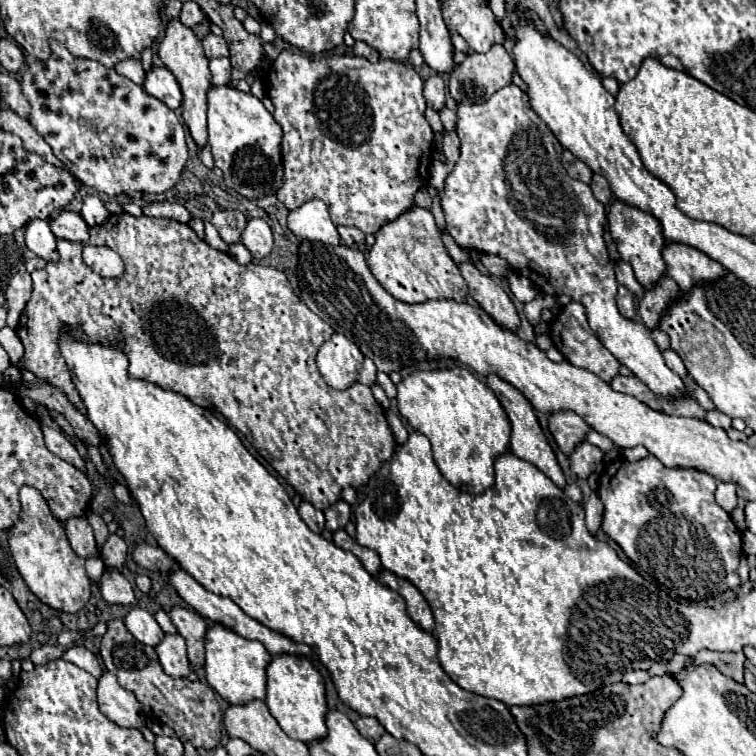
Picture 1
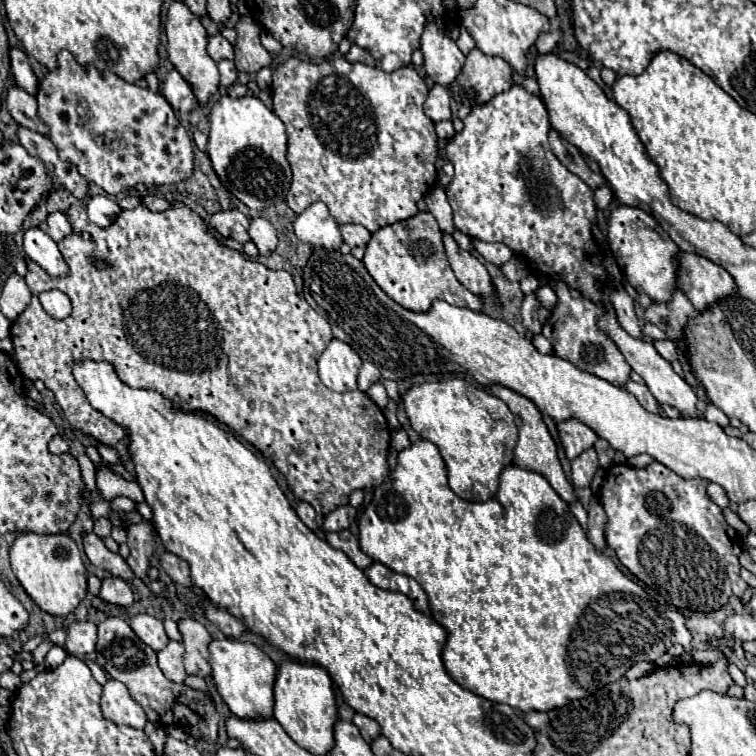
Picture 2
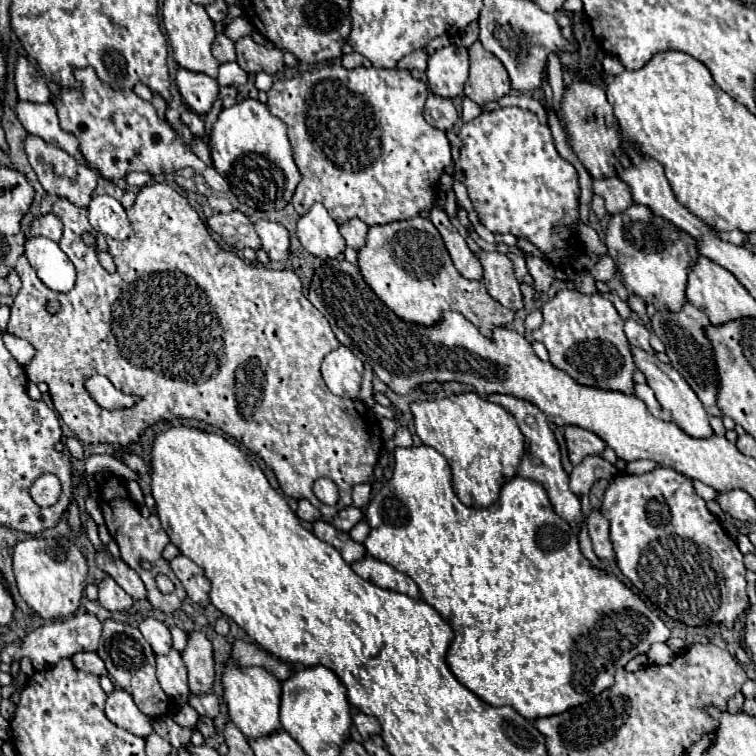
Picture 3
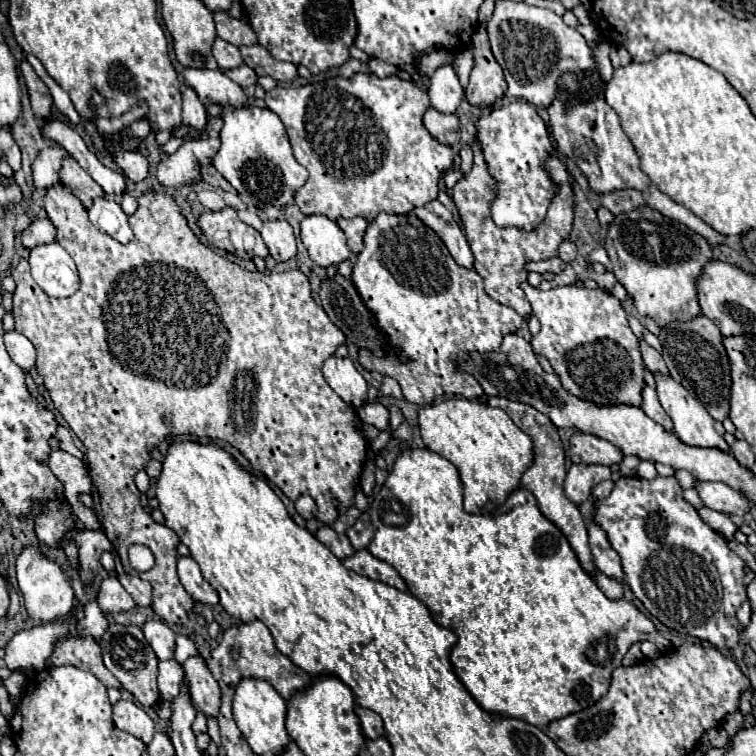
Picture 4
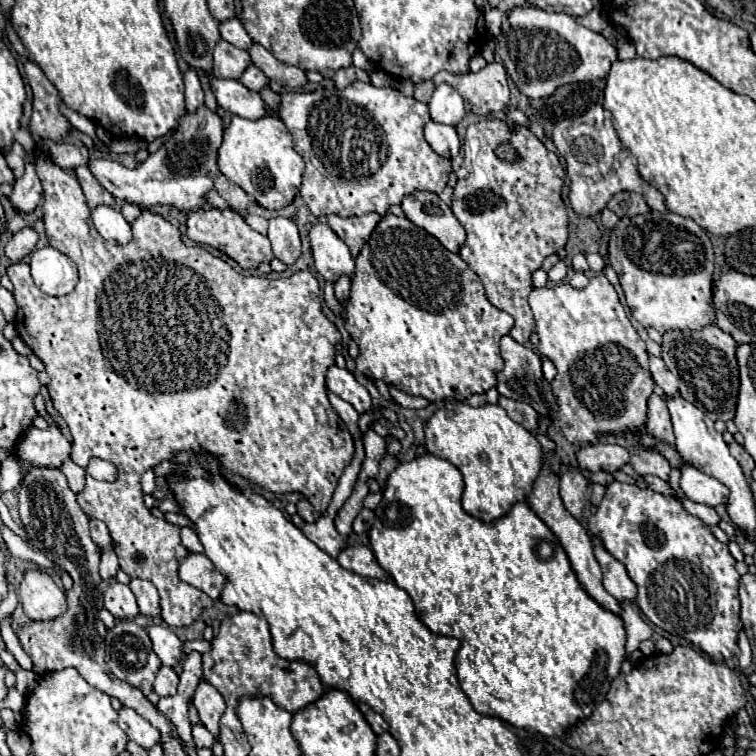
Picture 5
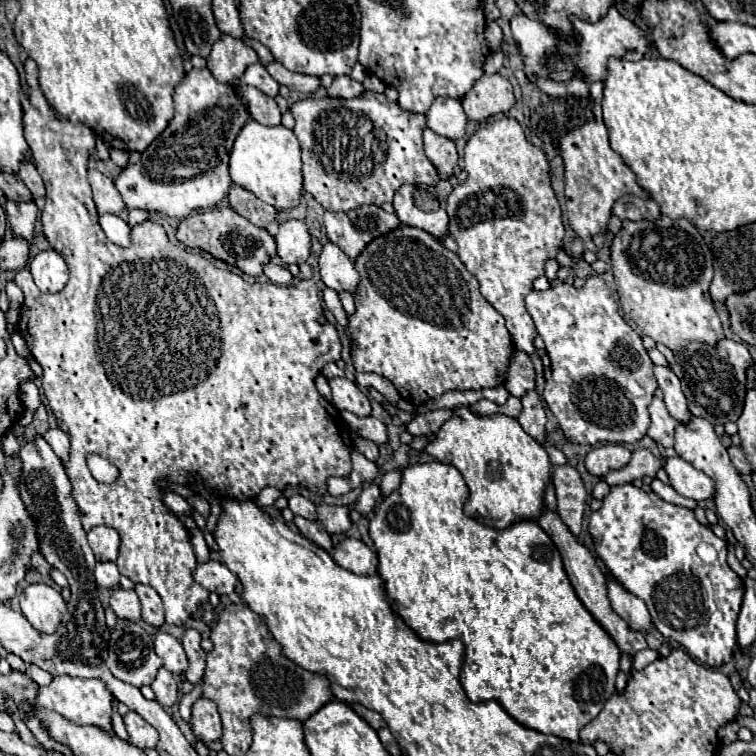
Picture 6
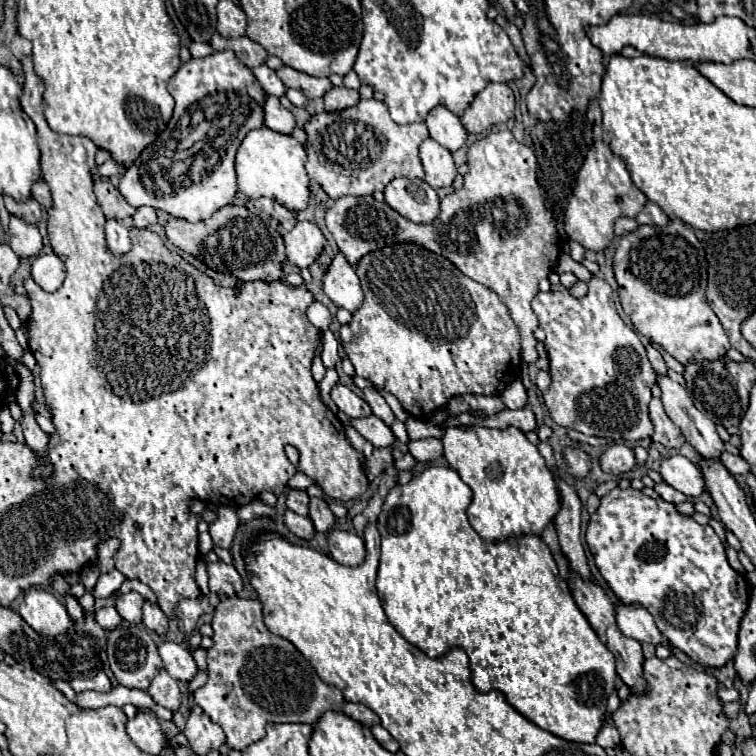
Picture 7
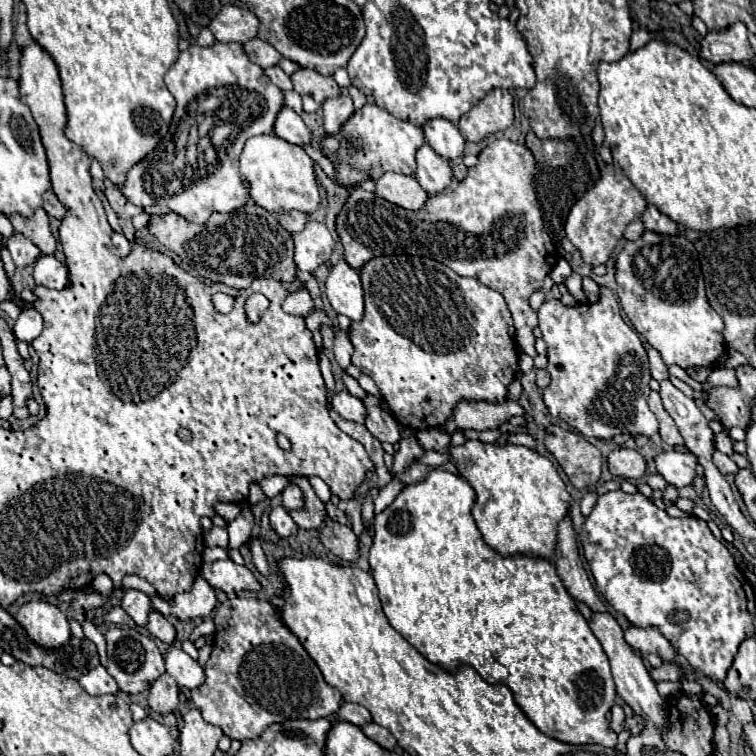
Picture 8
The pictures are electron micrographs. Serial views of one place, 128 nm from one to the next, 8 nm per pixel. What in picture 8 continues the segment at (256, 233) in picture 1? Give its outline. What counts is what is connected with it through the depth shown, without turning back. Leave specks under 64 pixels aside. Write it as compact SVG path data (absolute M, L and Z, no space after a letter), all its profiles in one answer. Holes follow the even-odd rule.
M306 222L302 232L292 234L294 240L294 262L302 272L314 272L320 264L324 264L332 250L334 240L328 228L320 222Z

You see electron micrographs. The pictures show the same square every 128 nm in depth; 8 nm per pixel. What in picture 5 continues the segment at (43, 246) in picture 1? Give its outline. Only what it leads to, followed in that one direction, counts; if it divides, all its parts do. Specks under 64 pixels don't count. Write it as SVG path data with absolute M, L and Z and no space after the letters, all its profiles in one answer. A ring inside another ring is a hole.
M52 246L34 250L28 260L36 286L50 296L66 296L78 284L76 264Z

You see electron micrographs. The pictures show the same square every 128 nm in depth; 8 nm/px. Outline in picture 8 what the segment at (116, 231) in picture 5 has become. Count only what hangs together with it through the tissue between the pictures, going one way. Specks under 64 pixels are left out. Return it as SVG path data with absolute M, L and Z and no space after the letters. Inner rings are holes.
M112 232L112 252L116 256L128 256L130 254L130 242L126 240L126 236L122 232Z

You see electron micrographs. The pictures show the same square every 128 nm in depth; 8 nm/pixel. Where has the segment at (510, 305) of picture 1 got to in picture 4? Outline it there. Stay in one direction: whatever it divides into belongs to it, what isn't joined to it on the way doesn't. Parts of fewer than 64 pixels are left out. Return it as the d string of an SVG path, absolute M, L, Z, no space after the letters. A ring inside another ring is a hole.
M432 200L426 206L416 208L414 212L424 224L428 224L444 240L452 258L462 268L468 268L468 270L474 268L474 256L470 252L466 236L464 236L464 232L460 230L460 226L456 224L456 220L452 218L452 214L448 212L448 208L444 204L440 204L438 200Z

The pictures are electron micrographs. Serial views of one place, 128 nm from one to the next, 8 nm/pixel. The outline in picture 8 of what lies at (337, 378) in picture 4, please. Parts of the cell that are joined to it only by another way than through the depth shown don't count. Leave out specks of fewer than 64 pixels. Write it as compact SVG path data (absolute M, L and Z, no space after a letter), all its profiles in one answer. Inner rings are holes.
M342 390L342 392L336 392L330 400L332 408L342 416L342 418L348 418L352 422L358 422L358 424L364 424L364 418L366 418L366 406L362 400L358 400L356 396L352 396L348 390Z

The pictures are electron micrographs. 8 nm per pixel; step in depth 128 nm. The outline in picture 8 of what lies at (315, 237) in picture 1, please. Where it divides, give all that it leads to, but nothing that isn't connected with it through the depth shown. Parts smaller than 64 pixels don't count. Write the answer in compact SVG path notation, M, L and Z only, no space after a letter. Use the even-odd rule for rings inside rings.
M340 260L328 280L326 294L337 314L348 316L352 321L360 321L364 314L364 294L360 286L360 276L344 260Z

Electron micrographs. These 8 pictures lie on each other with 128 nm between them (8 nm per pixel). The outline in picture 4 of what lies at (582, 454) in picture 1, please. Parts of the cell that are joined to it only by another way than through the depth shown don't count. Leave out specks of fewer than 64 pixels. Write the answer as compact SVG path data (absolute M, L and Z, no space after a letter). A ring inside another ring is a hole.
M572 464L572 468L568 470L568 476L564 480L564 494L574 502L574 504L582 504L584 500L588 500L590 490L602 482L610 478L610 468L602 466L602 464Z

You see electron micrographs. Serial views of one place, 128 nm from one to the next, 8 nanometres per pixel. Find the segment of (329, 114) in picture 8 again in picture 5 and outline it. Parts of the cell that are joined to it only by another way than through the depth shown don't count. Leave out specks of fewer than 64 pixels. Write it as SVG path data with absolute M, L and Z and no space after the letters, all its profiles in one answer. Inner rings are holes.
M348 66L348 68L340 68L336 74L334 74L334 84L336 88L346 88L348 84L352 84L354 80L364 80L364 82L370 82L370 78L367 72L356 66Z

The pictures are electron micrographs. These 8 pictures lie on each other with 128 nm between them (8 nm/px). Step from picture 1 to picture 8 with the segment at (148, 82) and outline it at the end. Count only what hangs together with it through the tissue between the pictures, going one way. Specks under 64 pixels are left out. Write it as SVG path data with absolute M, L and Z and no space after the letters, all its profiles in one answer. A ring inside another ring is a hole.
M284 106L274 122L274 134L280 136L282 140L290 142L290 144L298 144L304 146L310 142L310 132L306 128L306 124L302 122L302 118L288 106Z

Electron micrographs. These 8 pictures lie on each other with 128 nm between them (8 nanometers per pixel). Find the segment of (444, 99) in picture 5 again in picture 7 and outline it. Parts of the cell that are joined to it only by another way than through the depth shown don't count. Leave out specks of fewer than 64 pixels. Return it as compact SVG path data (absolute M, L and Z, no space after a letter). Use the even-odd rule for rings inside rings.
M436 106L434 110L430 110L426 126L430 130L430 136L450 152L456 152L460 146L464 146L468 136L466 128L460 122L460 116L456 116L446 106Z

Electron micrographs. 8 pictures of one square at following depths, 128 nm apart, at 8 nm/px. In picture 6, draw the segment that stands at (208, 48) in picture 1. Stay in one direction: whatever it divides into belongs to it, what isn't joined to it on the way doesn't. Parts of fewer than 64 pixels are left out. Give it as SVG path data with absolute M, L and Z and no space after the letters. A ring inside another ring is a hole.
M224 34L212 46L212 54L208 56L208 70L218 82L230 84L236 82L244 74L244 70L256 62L258 56L252 48L248 48L242 40Z

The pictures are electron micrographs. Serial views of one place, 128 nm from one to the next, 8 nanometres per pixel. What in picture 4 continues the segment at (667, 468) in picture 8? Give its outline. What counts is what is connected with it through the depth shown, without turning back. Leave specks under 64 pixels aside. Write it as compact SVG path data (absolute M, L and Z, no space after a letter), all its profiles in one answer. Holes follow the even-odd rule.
M698 482L696 490L704 506L716 512L736 514L736 516L744 516L750 512L750 502L724 482Z

